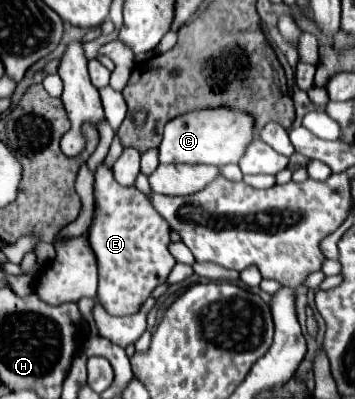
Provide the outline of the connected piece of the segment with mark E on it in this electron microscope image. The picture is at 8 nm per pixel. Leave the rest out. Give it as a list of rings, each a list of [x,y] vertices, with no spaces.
[[[99,165],[95,173],[93,191],[97,199],[97,215],[89,229],[89,243],[99,267],[97,301],[109,315],[133,315],[151,291],[165,283],[175,265],[175,259],[167,249],[171,229],[151,201],[147,201],[147,195],[135,187],[121,187],[105,165]]]

